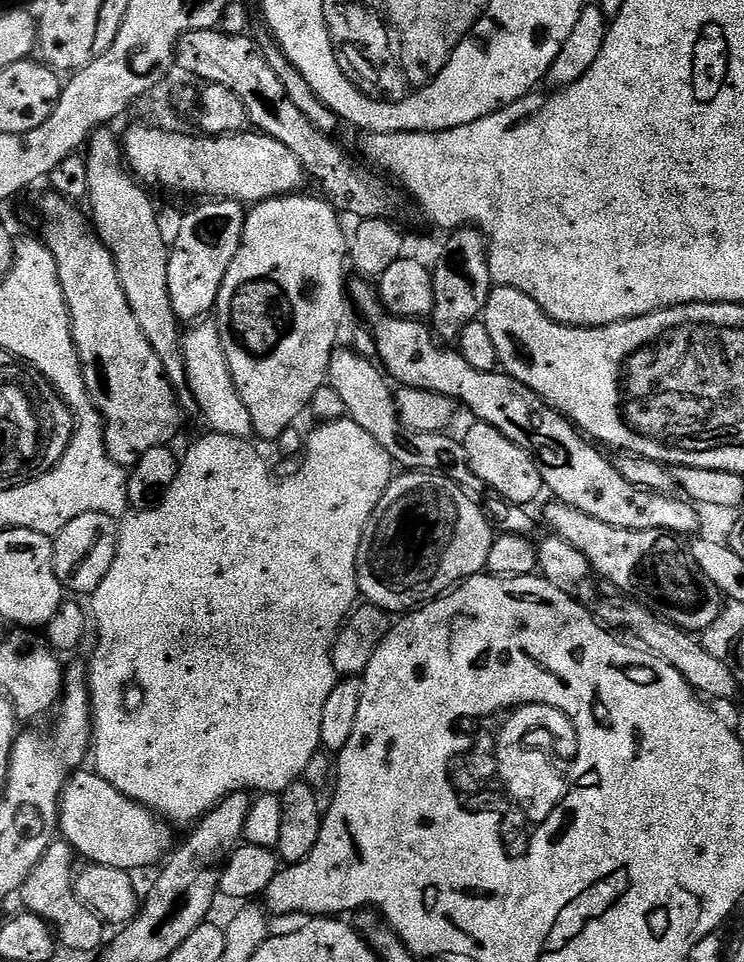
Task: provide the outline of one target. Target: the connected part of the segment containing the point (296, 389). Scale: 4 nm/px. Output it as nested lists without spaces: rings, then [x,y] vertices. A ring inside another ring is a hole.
[[[293,194],[290,196],[276,196],[273,200],[263,200],[255,205],[245,215],[242,242],[238,246],[238,254],[234,254],[234,262],[230,262],[230,270],[226,270],[226,278],[222,278],[222,290],[218,290],[216,307],[214,309],[214,323],[218,334],[222,338],[222,350],[226,354],[226,362],[230,366],[230,374],[234,378],[234,386],[246,402],[246,410],[250,410],[252,431],[264,440],[279,441],[282,430],[293,427],[296,419],[305,414],[314,392],[326,384],[330,358],[338,347],[336,339],[340,336],[340,323],[344,320],[344,300],[346,304],[346,280],[344,284],[344,264],[346,268],[346,232],[340,225],[341,213],[337,212],[327,200],[319,195],[304,196]]]

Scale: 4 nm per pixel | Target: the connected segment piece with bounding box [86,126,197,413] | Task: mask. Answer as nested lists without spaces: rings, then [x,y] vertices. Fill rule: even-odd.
[[[111,127],[99,128],[92,134],[86,145],[86,159],[89,172],[89,190],[86,197],[87,203],[92,203],[90,223],[99,236],[101,242],[110,250],[118,270],[118,282],[122,282],[122,290],[126,290],[126,302],[130,302],[130,310],[134,310],[134,319],[138,326],[142,326],[142,334],[146,334],[146,342],[158,354],[158,362],[162,362],[162,370],[176,391],[176,400],[180,403],[185,413],[197,411],[196,399],[188,389],[188,375],[186,374],[186,358],[184,357],[184,338],[182,335],[182,322],[174,314],[174,306],[170,302],[168,293],[168,254],[169,241],[164,241],[160,233],[160,220],[156,217],[156,208],[147,196],[145,185],[132,175],[126,167],[124,149],[119,135],[112,133]]]

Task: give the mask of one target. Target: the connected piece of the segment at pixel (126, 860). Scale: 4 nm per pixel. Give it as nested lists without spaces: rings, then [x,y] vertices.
[[[92,770],[73,772],[60,797],[59,835],[68,841],[73,852],[93,864],[114,866],[131,873],[135,873],[136,868],[159,865],[173,847],[172,832],[167,826],[152,809],[123,796],[113,784]]]

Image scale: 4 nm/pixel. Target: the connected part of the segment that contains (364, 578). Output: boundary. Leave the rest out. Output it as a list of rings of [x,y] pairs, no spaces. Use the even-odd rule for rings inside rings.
[[[411,470],[405,471],[400,475],[393,479],[392,485],[386,490],[386,494],[382,494],[382,502],[378,502],[378,506],[374,510],[374,514],[364,531],[364,537],[358,550],[358,562],[356,563],[356,586],[359,595],[367,603],[373,604],[375,608],[383,608],[389,614],[407,613],[417,606],[423,606],[428,601],[436,599],[437,596],[445,595],[449,590],[455,588],[456,585],[464,583],[472,576],[481,575],[487,569],[488,559],[490,558],[490,546],[494,539],[494,529],[488,517],[485,516],[483,508],[474,503],[450,478],[438,476],[434,472],[413,472]]]

